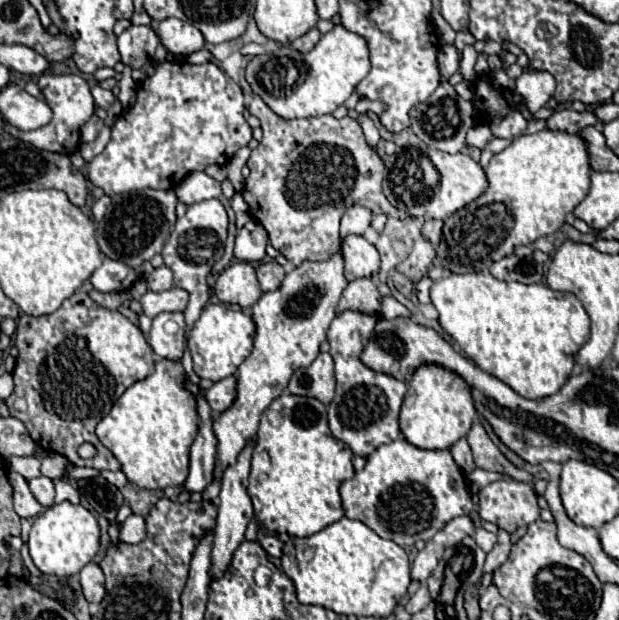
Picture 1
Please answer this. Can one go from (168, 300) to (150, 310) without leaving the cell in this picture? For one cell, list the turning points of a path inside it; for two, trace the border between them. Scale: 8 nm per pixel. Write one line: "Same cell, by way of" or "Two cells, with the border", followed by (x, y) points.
Same cell, by way of (159, 306)

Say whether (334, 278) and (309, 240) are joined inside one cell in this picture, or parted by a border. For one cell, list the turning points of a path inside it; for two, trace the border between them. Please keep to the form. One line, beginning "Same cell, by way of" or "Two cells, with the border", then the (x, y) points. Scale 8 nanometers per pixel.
Two cells, with the border (292, 268), (300, 266), (300, 264), (302, 264), (302, 262), (305, 262), (306, 260), (326, 261), (332, 258), (332, 256), (335, 256), (339, 253)

